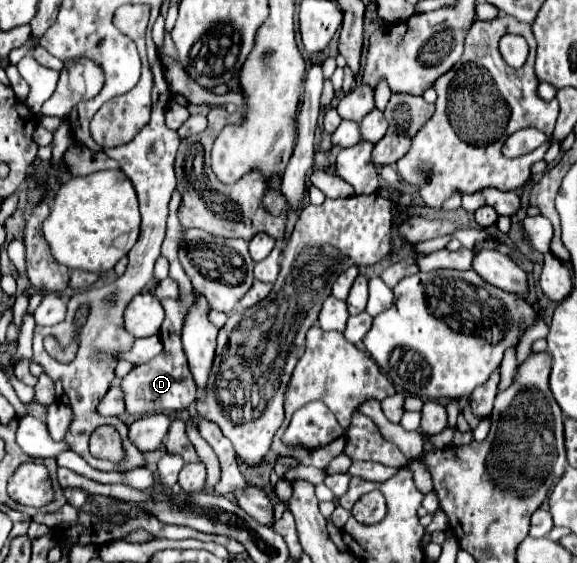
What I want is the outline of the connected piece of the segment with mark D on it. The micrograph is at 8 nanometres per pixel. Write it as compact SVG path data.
M173 195L171 203L169 203L169 219L167 219L167 235L161 247L161 255L169 259L169 277L175 279L181 287L181 301L173 301L173 299L165 299L161 301L163 309L165 309L165 321L161 325L159 337L163 341L163 353L157 355L155 359L151 359L149 363L143 363L139 367L135 367L129 375L123 377L121 387L125 391L125 403L127 403L127 411L129 413L163 413L163 411L179 411L179 409L187 409L195 399L197 399L197 387L193 381L193 375L187 367L187 359L183 355L183 347L181 347L181 325L183 325L183 317L187 313L187 307L193 301L193 285L189 281L189 277L185 275L181 263L179 263L179 245L183 241L183 225L179 223L177 217L177 209L181 203L181 195Z

